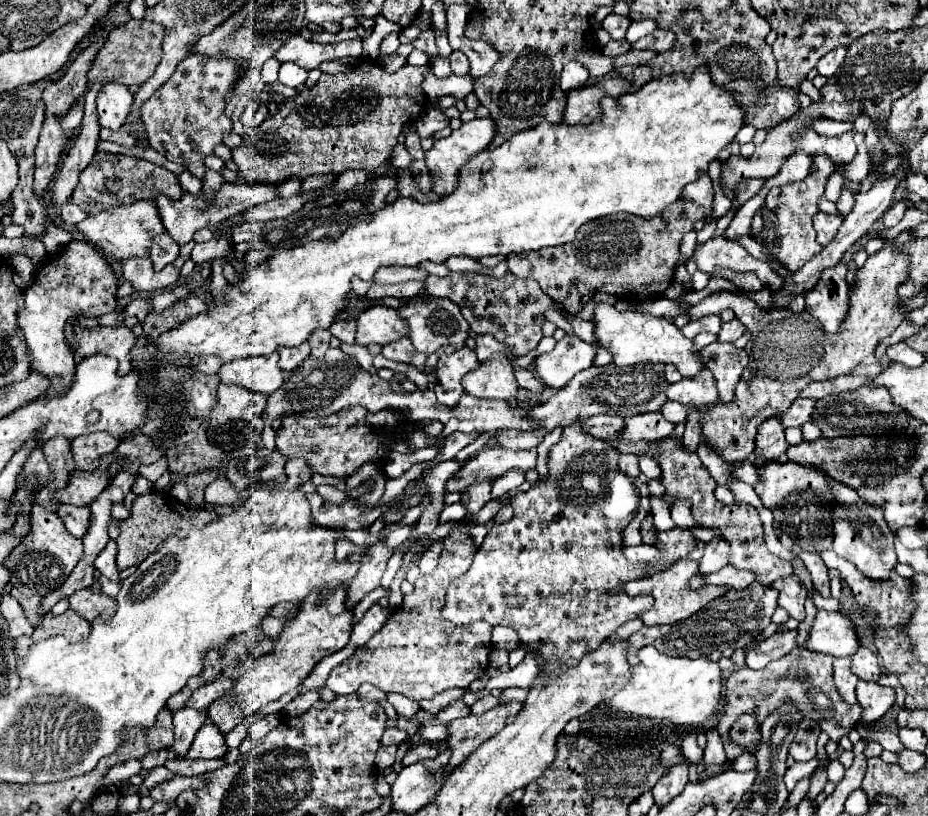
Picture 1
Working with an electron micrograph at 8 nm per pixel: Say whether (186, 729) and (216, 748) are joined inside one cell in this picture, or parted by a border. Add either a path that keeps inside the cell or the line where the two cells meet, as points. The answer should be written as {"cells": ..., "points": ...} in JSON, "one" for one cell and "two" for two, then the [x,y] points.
{"cells":"two","points":[[180,758],[189,751],[189,748],[191,747],[191,744],[193,743],[195,736],[199,733],[199,730],[206,724],[206,721],[208,721]]}

